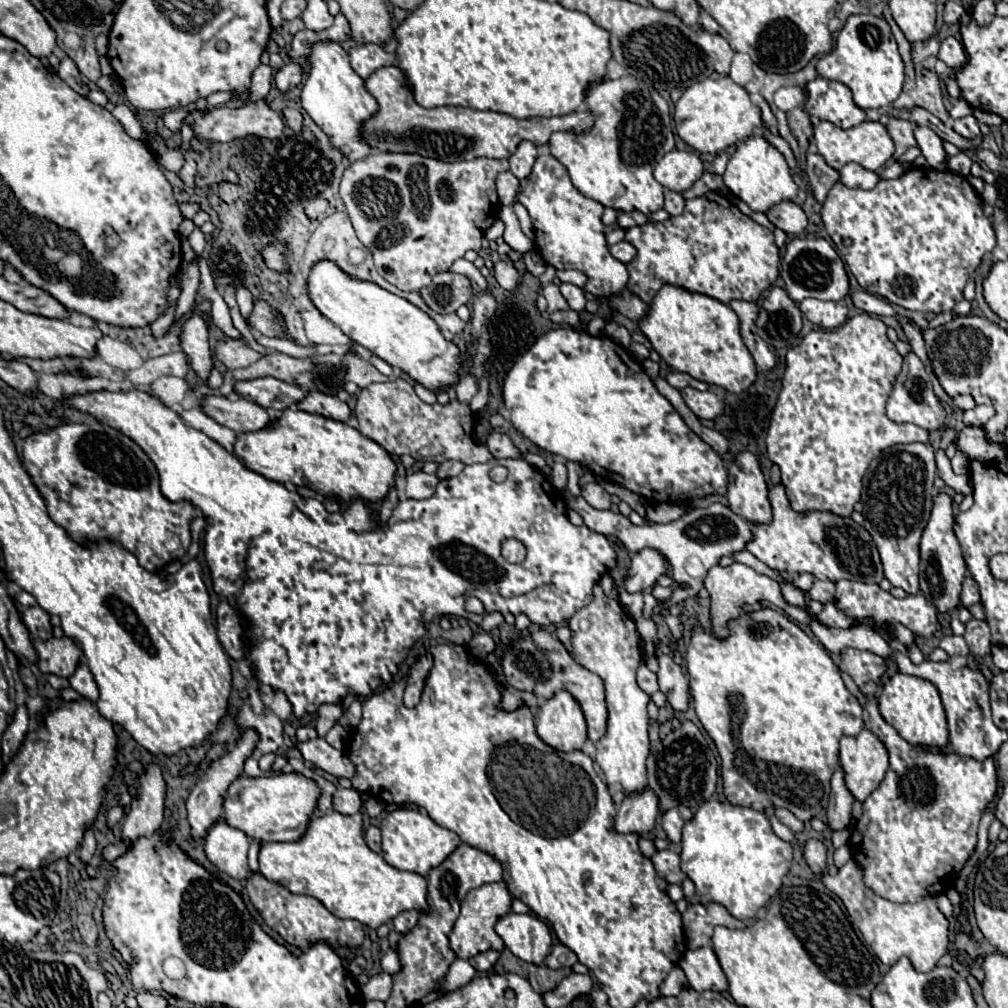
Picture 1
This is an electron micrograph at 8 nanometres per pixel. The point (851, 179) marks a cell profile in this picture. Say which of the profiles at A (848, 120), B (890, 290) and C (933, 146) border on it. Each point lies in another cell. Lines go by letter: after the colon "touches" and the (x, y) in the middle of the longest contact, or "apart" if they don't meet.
A: apart
B: touches (858, 187)
C: apart

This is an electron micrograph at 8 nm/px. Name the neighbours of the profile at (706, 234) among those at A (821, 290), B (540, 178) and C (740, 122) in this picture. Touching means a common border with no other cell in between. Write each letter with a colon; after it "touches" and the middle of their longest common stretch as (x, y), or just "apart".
A: touches (779, 266)
B: touches (627, 270)
C: apart

